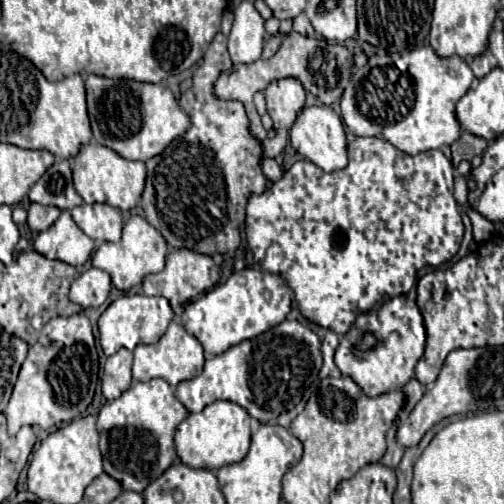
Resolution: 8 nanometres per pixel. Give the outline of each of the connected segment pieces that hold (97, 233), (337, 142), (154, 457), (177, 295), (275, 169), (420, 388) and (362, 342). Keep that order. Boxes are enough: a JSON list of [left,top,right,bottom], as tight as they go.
[[72,204,122,242],[290,106,348,172],[98,380,188,492],[144,250,220,316],[262,158,282,180],[400,378,425,411],[336,296,426,396]]

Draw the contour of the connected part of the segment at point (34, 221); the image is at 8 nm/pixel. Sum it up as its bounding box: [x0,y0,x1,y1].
[28,204,60,232]

